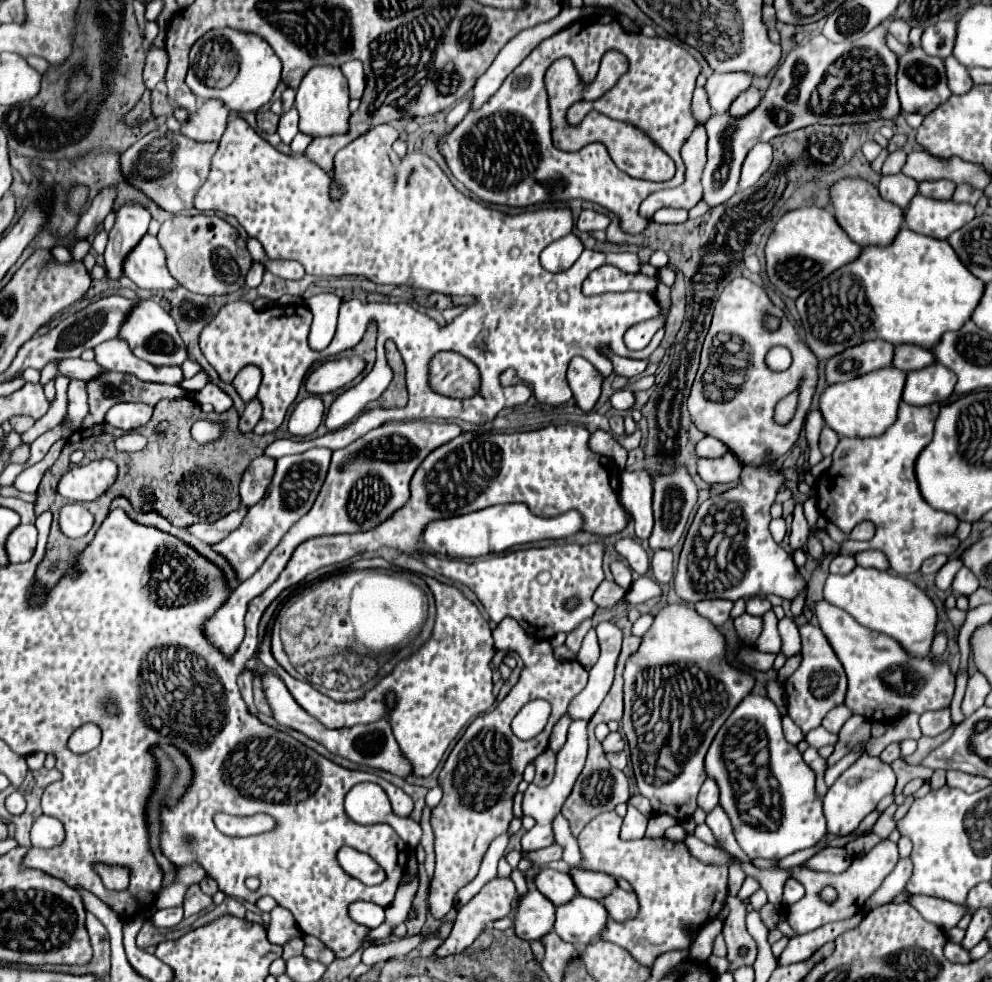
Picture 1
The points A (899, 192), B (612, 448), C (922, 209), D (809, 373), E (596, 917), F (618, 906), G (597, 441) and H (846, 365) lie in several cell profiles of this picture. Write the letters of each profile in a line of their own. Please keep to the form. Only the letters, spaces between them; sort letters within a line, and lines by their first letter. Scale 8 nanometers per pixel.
A
B G
C
D
E
F
H

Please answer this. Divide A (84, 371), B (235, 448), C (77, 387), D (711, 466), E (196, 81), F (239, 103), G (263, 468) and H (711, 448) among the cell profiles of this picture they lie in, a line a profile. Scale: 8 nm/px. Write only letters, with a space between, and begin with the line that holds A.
A
B
C
D
E F
G
H

